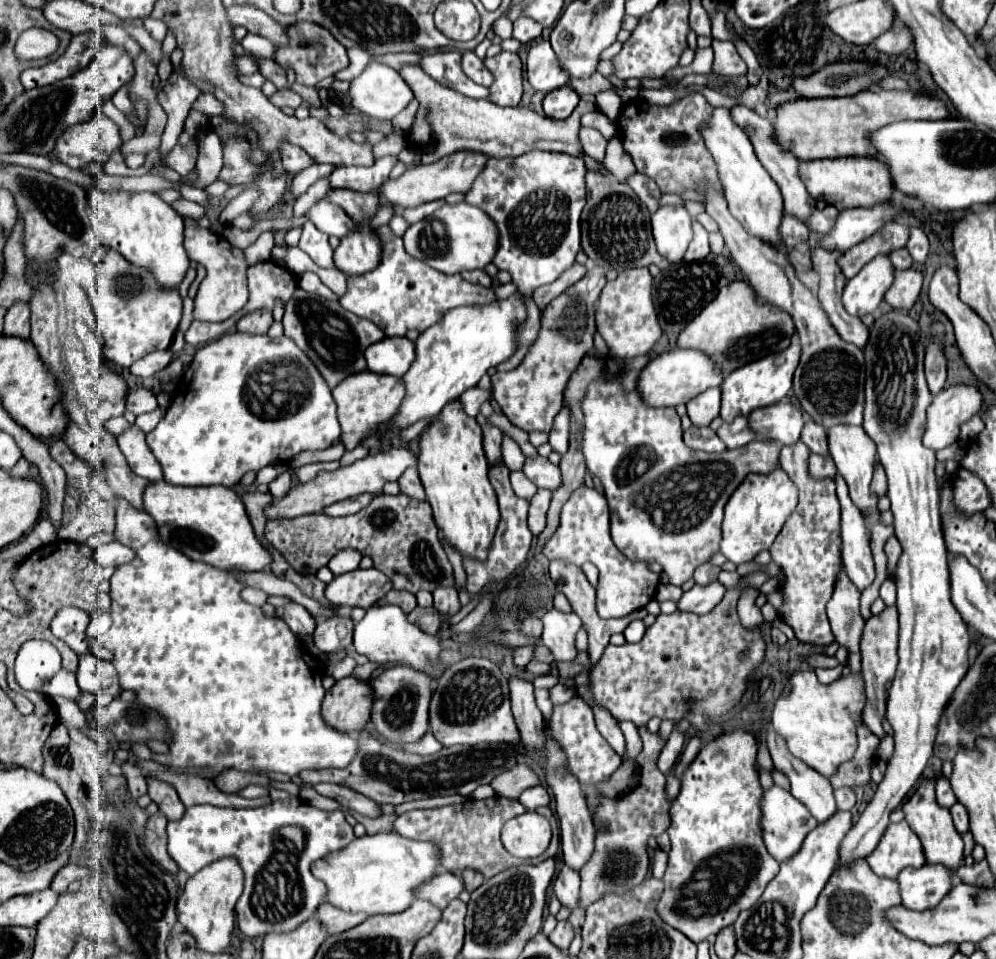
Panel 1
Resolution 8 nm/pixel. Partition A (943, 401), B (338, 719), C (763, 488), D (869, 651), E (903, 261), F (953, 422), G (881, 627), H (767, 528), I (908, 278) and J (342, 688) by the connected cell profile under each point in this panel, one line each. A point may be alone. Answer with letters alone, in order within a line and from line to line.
A F
B J
C H
D G
E
I

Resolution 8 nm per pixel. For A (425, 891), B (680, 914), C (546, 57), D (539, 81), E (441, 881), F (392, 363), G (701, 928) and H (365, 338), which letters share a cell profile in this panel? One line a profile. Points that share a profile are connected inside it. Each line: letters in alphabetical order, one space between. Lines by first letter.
A E
B G
C D
F
H

